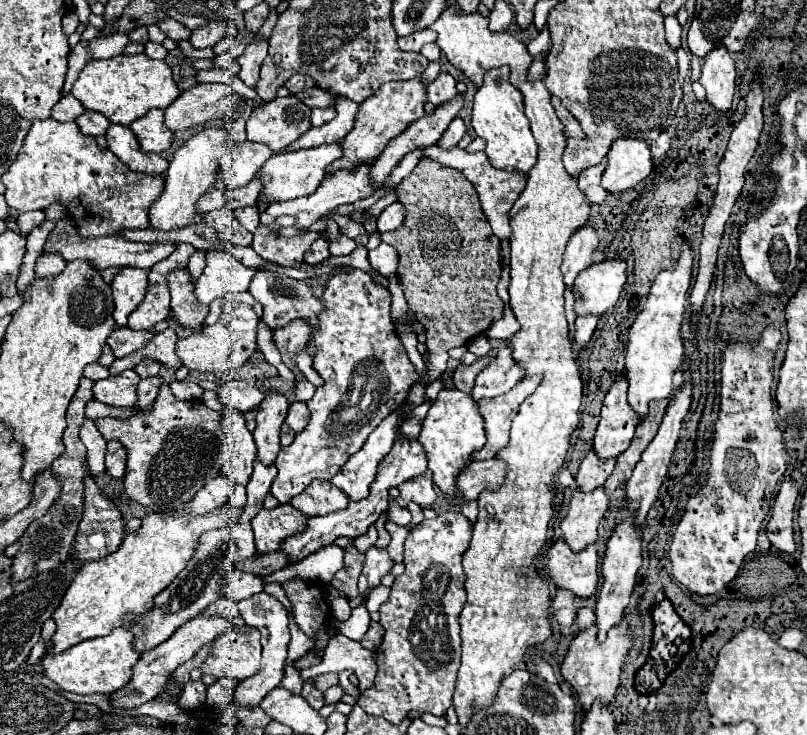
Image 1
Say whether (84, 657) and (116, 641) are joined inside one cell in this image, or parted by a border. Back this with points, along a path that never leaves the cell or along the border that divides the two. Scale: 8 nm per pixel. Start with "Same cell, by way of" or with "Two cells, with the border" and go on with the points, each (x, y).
Same cell, by way of (101, 649)

